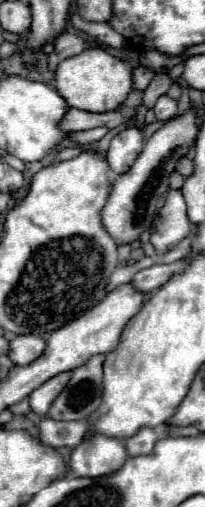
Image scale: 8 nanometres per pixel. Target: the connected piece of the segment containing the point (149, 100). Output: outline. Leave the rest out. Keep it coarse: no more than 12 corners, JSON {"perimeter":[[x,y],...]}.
{"perimeter":[[157,74],[145,88],[143,104],[153,108],[171,84],[169,74]]}

